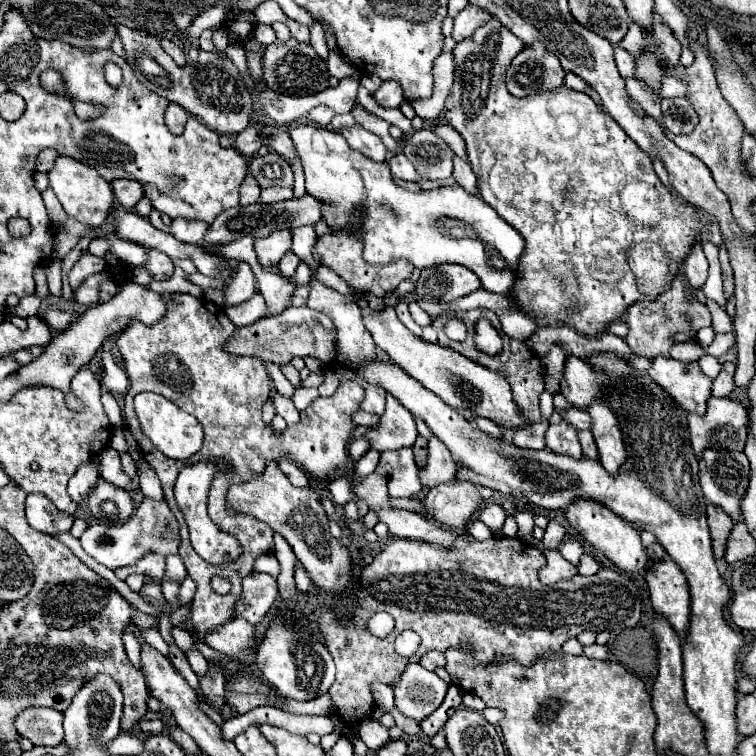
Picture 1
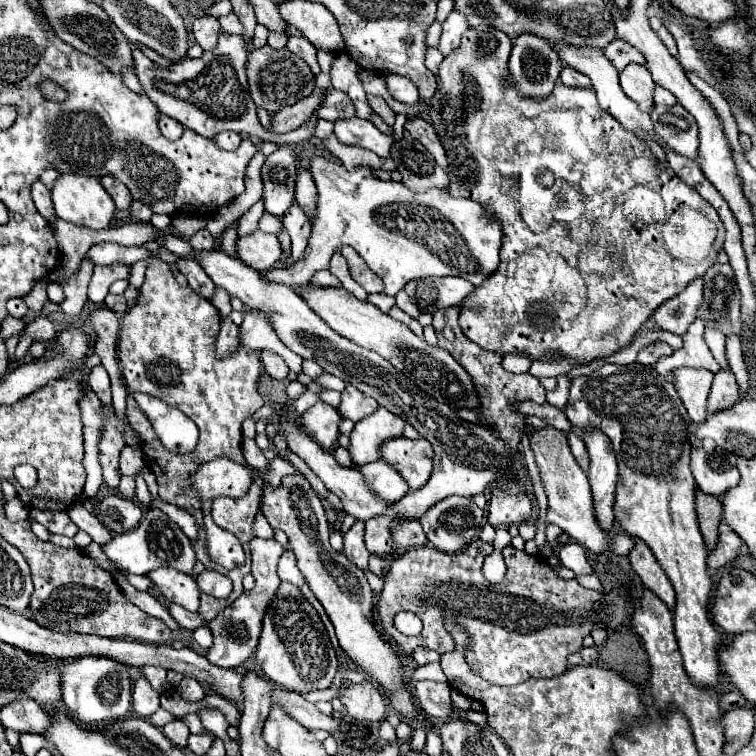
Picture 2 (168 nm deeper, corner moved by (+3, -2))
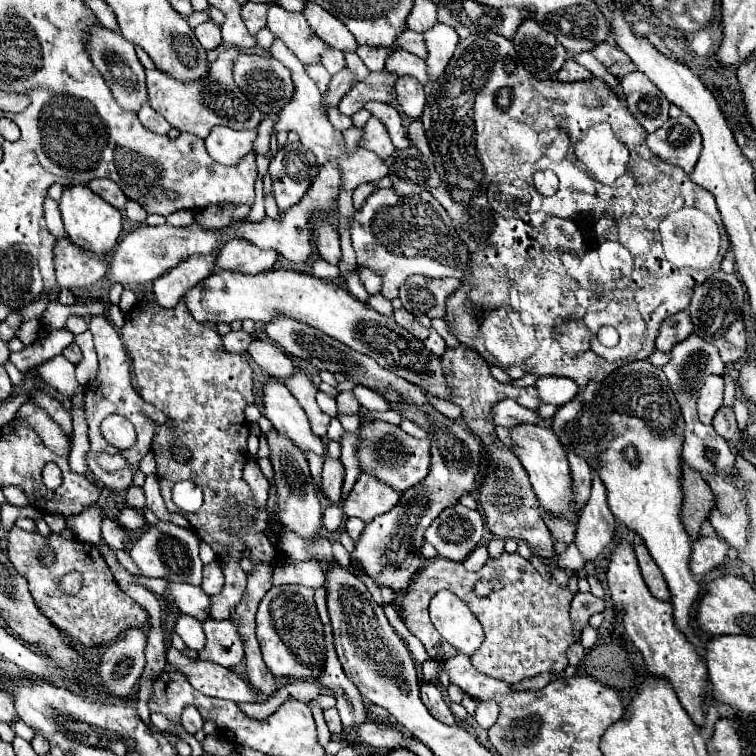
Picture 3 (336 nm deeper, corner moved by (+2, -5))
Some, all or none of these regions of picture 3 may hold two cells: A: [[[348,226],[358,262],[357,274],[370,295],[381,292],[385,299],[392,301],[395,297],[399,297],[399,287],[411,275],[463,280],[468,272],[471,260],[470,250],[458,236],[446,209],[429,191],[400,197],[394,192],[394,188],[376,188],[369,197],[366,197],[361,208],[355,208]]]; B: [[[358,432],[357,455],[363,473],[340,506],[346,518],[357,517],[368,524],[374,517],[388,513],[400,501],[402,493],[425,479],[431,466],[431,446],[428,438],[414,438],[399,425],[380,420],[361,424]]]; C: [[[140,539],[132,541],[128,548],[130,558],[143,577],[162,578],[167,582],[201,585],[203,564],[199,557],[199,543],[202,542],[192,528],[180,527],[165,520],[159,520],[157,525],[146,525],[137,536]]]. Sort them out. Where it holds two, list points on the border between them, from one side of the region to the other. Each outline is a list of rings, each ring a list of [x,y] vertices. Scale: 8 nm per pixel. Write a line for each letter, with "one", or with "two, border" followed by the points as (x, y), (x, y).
A: two, border (358, 266), (367, 265), (380, 277), (381, 291)
B: two, border (363, 472), (368, 472), (379, 480), (383, 480), (397, 492), (401, 493)
C: one

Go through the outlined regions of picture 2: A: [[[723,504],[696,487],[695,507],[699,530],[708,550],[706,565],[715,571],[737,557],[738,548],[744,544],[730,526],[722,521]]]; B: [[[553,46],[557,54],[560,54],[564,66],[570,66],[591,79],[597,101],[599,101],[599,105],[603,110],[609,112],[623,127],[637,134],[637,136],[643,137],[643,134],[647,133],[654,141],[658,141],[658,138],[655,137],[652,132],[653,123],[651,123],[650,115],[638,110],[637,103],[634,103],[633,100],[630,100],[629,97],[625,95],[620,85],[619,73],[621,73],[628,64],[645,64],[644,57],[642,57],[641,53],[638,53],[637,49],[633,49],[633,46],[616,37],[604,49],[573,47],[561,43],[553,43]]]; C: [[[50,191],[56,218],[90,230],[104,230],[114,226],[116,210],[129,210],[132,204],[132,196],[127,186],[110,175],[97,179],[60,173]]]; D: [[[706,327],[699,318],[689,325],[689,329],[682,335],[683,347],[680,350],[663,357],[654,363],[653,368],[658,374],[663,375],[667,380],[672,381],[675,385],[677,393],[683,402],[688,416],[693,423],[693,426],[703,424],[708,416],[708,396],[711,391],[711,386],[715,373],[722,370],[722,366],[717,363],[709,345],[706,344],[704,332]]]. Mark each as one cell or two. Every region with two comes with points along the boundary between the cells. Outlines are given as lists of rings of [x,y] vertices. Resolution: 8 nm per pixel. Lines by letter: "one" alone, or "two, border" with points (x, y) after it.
A: two, border (722, 521), (717, 527), (716, 544), (712, 549), (708, 550)
B: two, border (604, 49), (604, 55), (618, 73)
C: two, border (99, 179), (100, 185), (117, 209)
D: two, border (714, 373), (705, 367), (678, 367), (673, 372), (673, 381)

